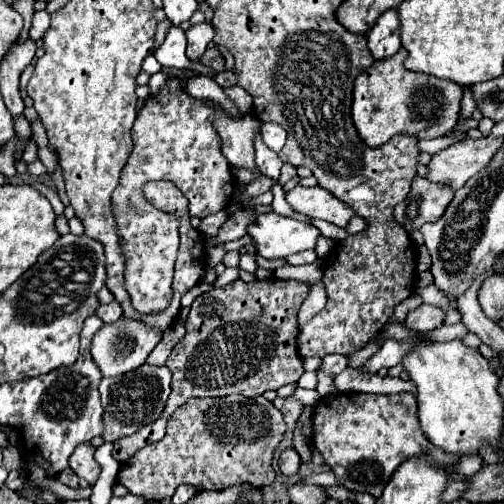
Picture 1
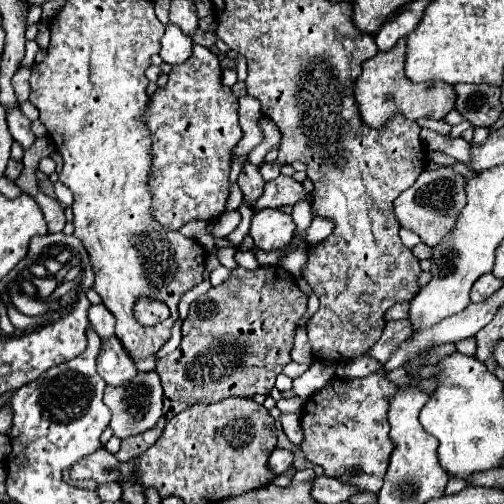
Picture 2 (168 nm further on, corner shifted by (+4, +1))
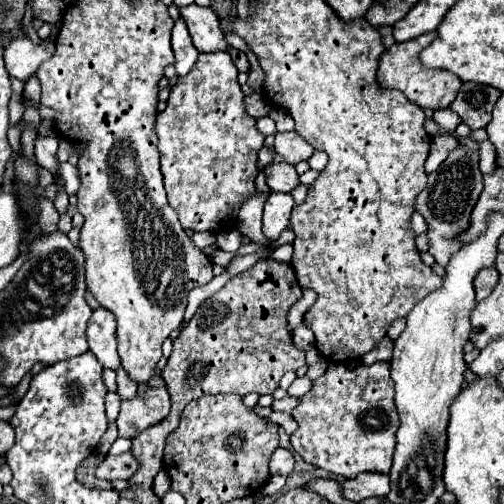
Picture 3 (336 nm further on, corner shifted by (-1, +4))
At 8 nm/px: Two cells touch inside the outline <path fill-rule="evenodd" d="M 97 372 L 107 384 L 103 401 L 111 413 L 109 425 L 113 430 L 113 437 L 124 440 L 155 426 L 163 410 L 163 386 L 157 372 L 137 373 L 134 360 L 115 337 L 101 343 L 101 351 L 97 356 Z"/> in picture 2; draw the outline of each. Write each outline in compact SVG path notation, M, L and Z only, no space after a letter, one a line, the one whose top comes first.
M110 337L101 343L97 356L97 372L107 386L120 387L131 382L137 370L134 360L130 358L118 338Z
M136 373L131 382L120 387L107 386L104 389L103 401L111 413L109 425L113 437L124 440L129 436L137 436L145 430L150 430L160 419L163 410L163 386L158 373Z

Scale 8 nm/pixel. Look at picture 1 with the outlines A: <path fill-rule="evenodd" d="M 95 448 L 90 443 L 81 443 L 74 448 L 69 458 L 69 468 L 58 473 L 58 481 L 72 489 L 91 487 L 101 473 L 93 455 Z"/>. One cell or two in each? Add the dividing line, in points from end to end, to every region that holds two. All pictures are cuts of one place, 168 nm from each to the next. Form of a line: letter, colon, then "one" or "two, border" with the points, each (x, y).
A: two, border (69, 468), (80, 476), (91, 484)

